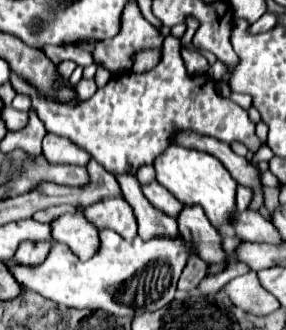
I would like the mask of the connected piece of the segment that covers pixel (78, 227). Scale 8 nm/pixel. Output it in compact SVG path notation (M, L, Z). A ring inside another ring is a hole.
M64 214L52 222L52 236L56 242L70 246L78 258L90 258L98 252L100 246L100 230L90 226L86 218L78 214Z

